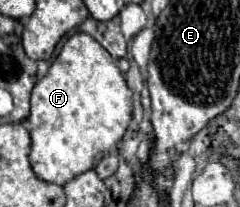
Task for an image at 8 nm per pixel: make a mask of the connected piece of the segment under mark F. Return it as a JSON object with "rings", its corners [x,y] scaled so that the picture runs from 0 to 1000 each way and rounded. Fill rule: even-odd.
{"rings":[[[317,155],[275,193],[200,357],[150,396],[125,512],[133,821],[167,870],[267,899],[308,850],[400,812],[408,773],[508,676],[550,570],[550,435],[475,280],[383,174]]]}

